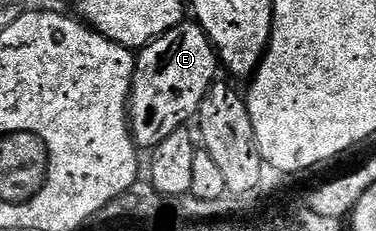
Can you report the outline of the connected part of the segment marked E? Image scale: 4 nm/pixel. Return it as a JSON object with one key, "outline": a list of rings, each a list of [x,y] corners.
{"outline":[[[182,22],[136,53],[133,85],[129,91],[129,130],[138,149],[157,148],[167,138],[171,138],[175,130],[186,127],[196,117],[207,90],[218,79],[217,68],[219,72],[217,51],[213,49],[207,34],[196,22]]]}

